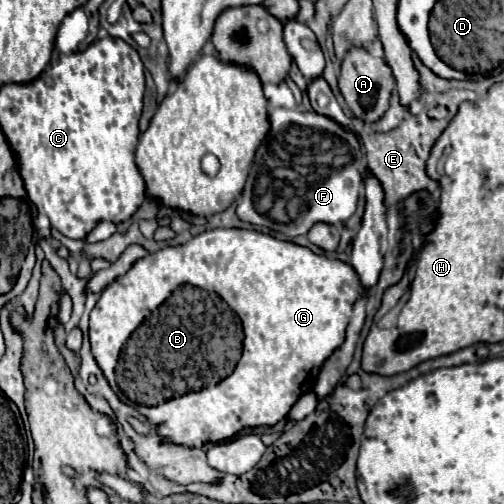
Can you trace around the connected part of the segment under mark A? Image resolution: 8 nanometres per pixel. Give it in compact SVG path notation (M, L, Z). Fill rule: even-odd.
M352 46L346 52L346 58L342 60L342 72L340 72L338 84L340 84L342 96L352 112L356 116L360 116L364 122L376 122L388 110L388 100L396 86L396 80L394 80L394 74L384 56L374 58L374 56L370 56L370 52L364 46Z

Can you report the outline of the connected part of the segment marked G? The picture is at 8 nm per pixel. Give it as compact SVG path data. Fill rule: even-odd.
M254 229L207 230L194 236L186 244L166 246L158 252L146 254L144 258L134 262L134 266L124 276L116 278L110 286L106 286L94 310L90 312L90 326L88 326L90 350L96 364L102 368L110 388L116 392L116 396L122 402L134 406L140 414L144 414L156 426L156 434L160 438L176 446L202 448L208 442L230 440L244 428L278 424L302 394L312 392L320 366L344 342L346 326L352 316L354 302L356 298L360 298L360 290L362 290L360 278L356 278L356 270L352 270L348 262L314 254L310 248L298 246L294 242L278 240L270 234L262 234ZM180 284L192 284L196 288L218 294L238 314L244 328L242 358L238 360L234 372L222 382L218 382L216 386L204 388L200 392L188 392L184 396L166 400L158 406L146 408L132 404L128 398L124 398L124 394L120 394L114 382L114 368L118 362L118 354L126 344L126 340L130 338L130 334L142 324L142 320L152 310L156 310Z

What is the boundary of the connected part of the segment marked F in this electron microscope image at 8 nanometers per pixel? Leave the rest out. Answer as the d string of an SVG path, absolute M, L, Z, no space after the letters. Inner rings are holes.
M288 108L270 110L270 124L272 128L262 146L256 150L254 166L238 200L238 218L256 226L266 226L274 232L282 232L290 238L306 234L316 222L346 222L357 208L360 186L364 183L362 168L366 166L366 152L356 134L342 128L328 116L316 112L296 112Z

